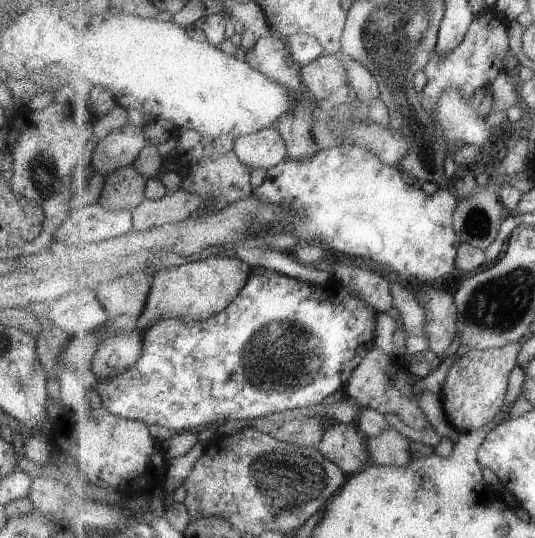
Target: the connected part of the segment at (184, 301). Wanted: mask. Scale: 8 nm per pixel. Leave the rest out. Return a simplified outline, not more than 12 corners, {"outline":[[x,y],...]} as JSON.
{"outline":[[227,255],[153,272],[137,328],[207,321],[254,268]]}

